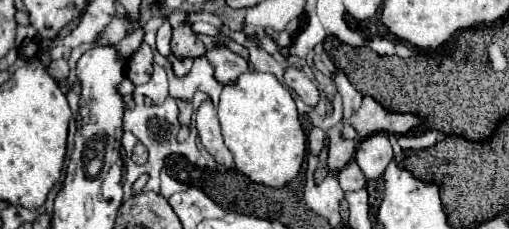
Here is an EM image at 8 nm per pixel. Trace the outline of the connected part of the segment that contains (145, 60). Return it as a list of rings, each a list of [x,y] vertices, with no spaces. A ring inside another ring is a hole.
[[[141,44],[127,64],[127,78],[133,84],[145,84],[149,82],[151,74],[153,74],[153,50],[147,44]]]

